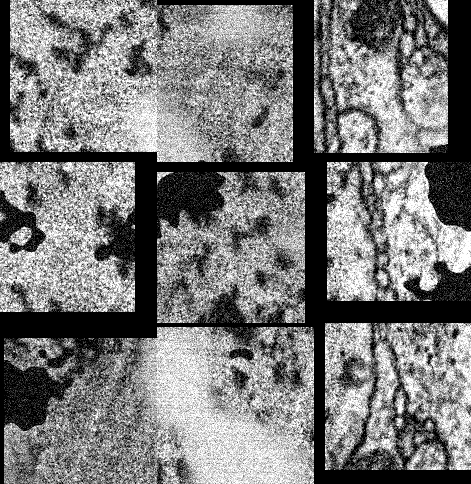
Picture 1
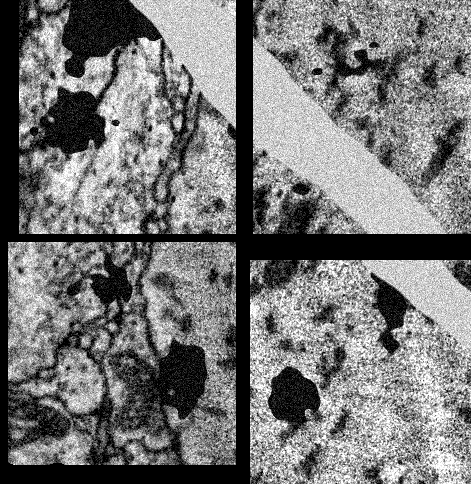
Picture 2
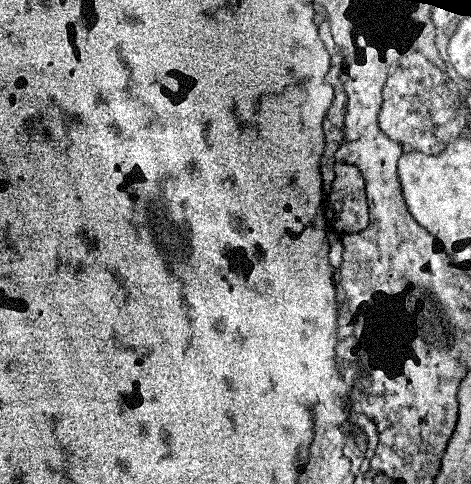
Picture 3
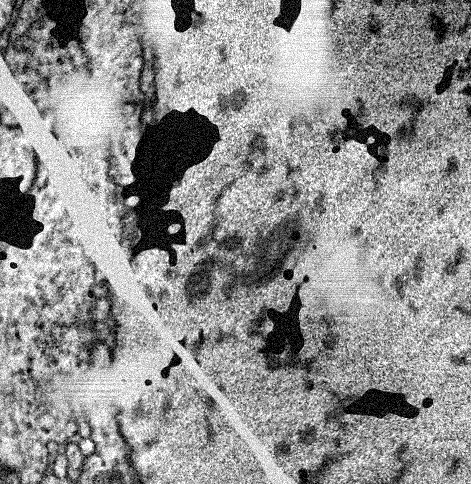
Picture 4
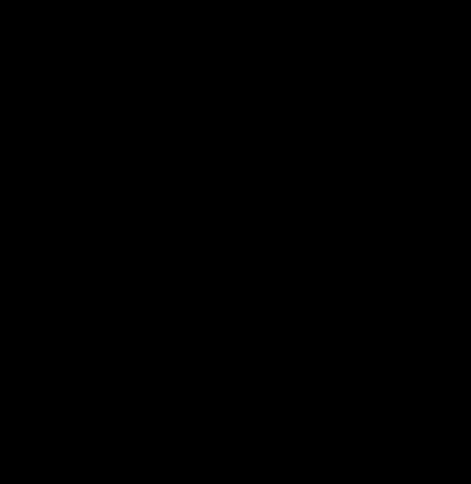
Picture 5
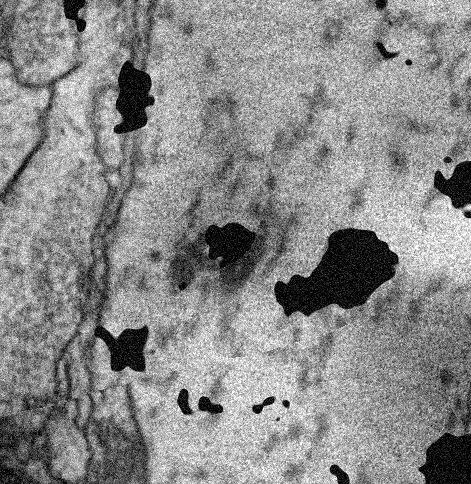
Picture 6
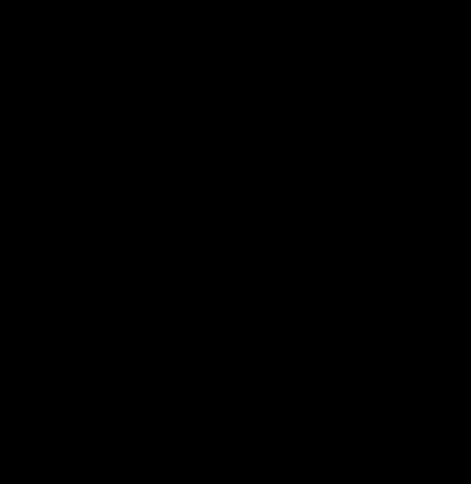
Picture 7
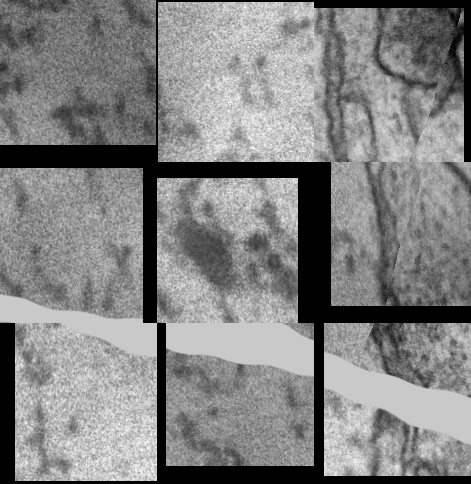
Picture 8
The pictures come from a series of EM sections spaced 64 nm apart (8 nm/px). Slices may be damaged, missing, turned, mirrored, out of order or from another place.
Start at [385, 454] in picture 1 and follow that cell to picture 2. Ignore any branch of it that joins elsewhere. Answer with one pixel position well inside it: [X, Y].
[136, 386]

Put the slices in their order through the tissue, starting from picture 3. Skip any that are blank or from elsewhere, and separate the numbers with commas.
3, 8, 4, 6, 2, 1

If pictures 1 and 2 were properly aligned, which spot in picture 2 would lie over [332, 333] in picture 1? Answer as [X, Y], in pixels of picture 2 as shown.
[189, 249]

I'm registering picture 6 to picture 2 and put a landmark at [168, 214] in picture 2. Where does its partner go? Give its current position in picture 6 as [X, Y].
[105, 269]

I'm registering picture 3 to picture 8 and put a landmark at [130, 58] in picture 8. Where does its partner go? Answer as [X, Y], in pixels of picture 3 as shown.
[111, 65]

